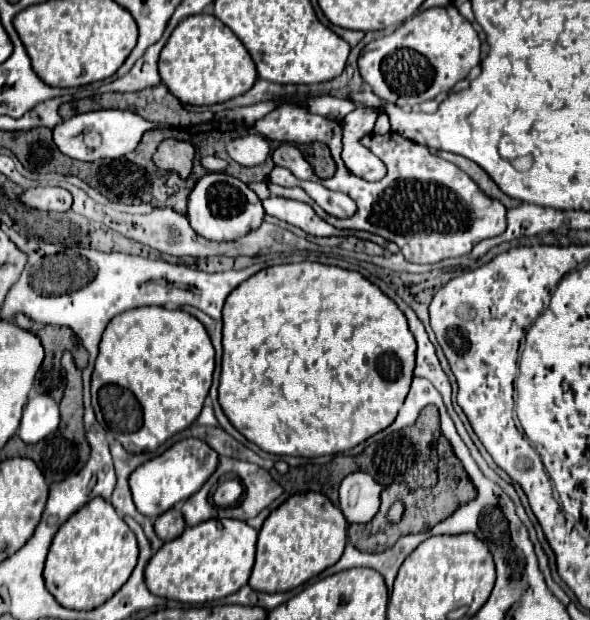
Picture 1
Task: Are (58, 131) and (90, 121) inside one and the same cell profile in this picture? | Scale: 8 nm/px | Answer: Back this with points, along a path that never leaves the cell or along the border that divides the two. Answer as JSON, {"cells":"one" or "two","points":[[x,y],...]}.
{"cells":"one","points":[[79,119]]}

